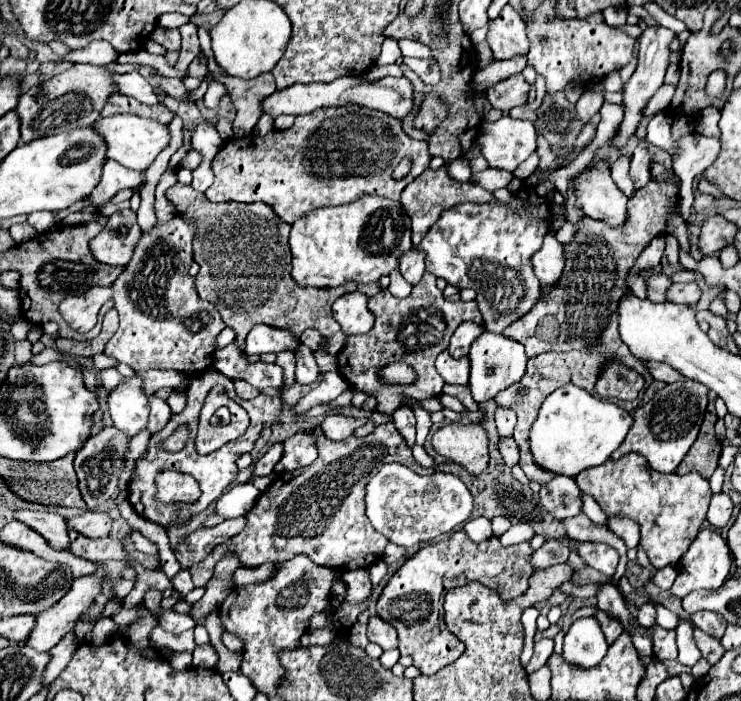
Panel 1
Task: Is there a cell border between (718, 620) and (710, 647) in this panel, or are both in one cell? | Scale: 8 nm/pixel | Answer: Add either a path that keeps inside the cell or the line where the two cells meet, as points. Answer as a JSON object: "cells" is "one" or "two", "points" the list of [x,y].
{"cells":"two","points":[[694,627],[701,629],[702,631],[704,631],[704,633],[707,633],[712,637],[717,637],[718,639],[720,639]]}

